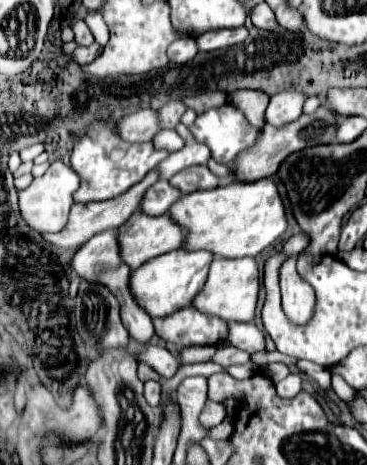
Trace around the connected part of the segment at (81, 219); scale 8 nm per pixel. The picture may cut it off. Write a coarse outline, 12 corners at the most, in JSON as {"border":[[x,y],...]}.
{"border":[[149,171],[117,199],[75,203],[69,223],[45,239],[81,247],[97,231],[117,229],[159,181]]}

